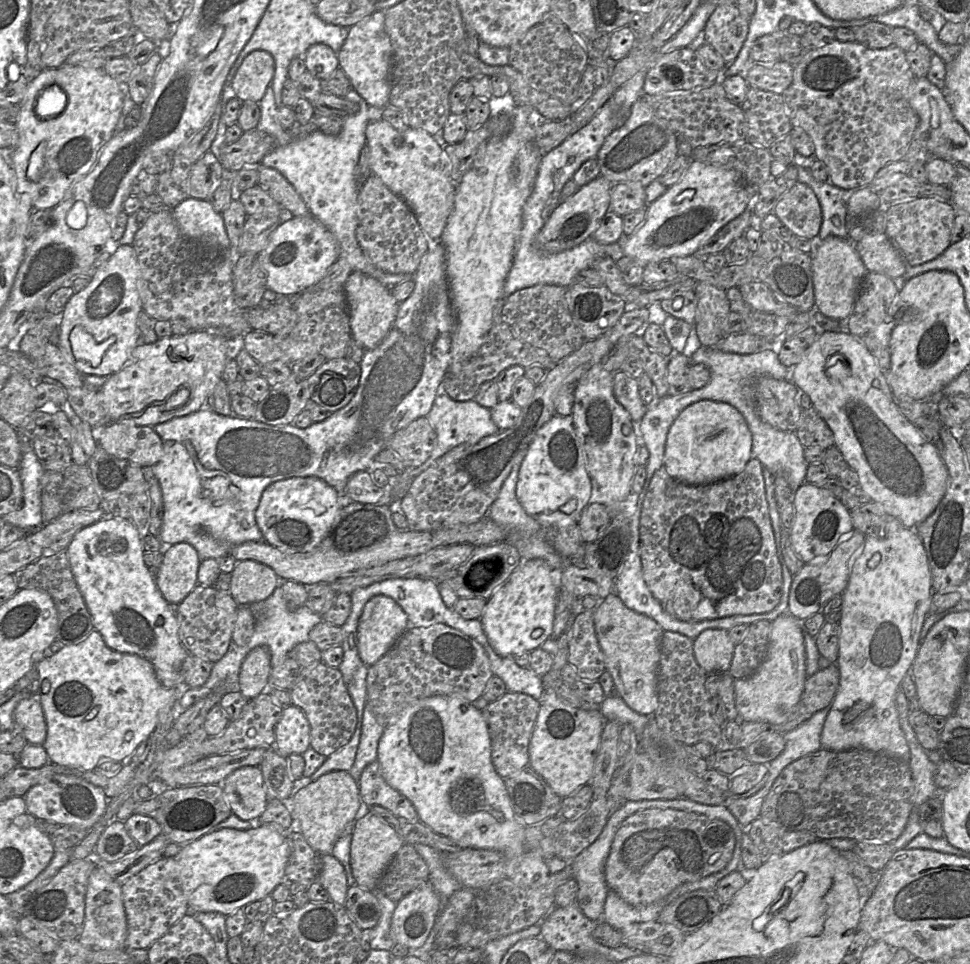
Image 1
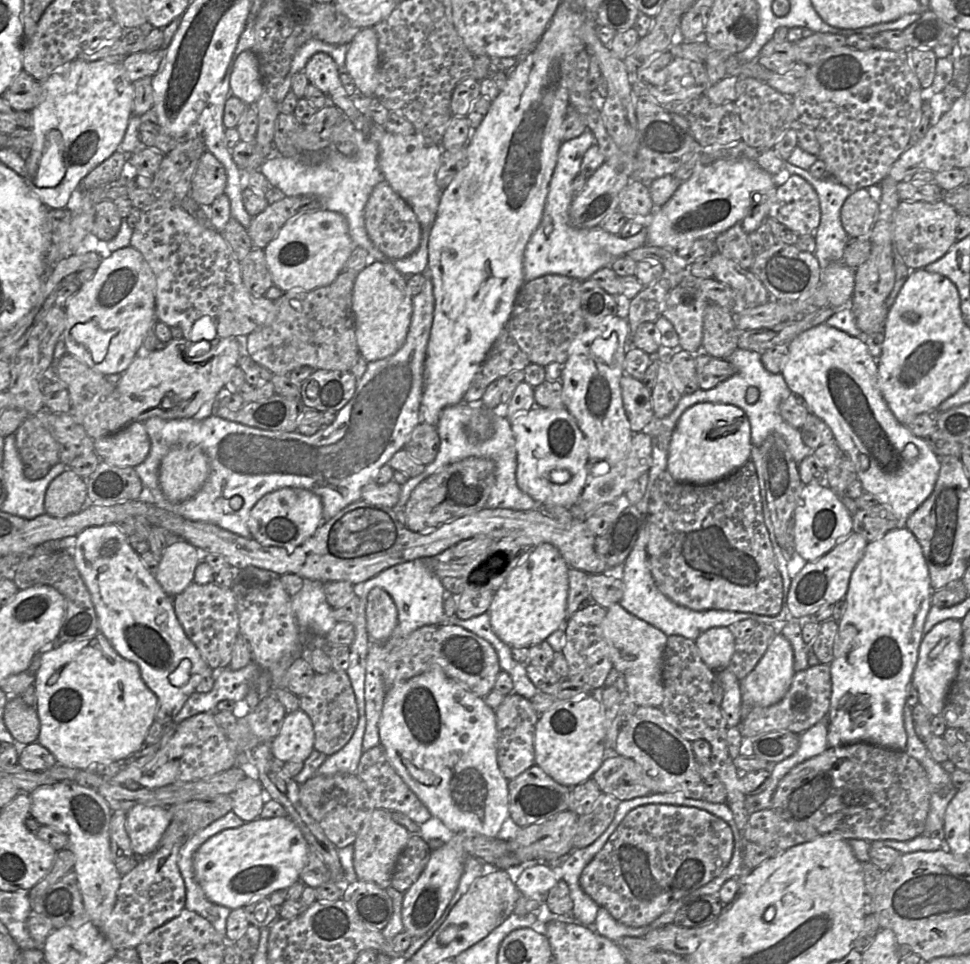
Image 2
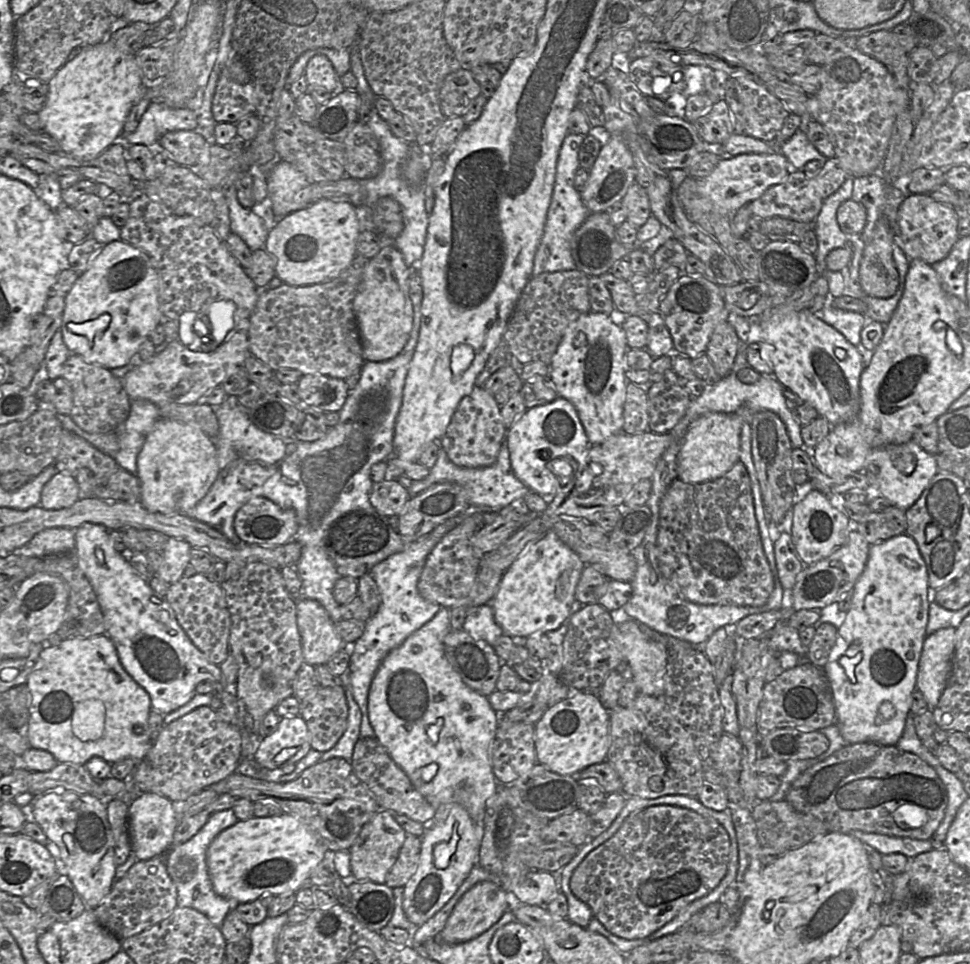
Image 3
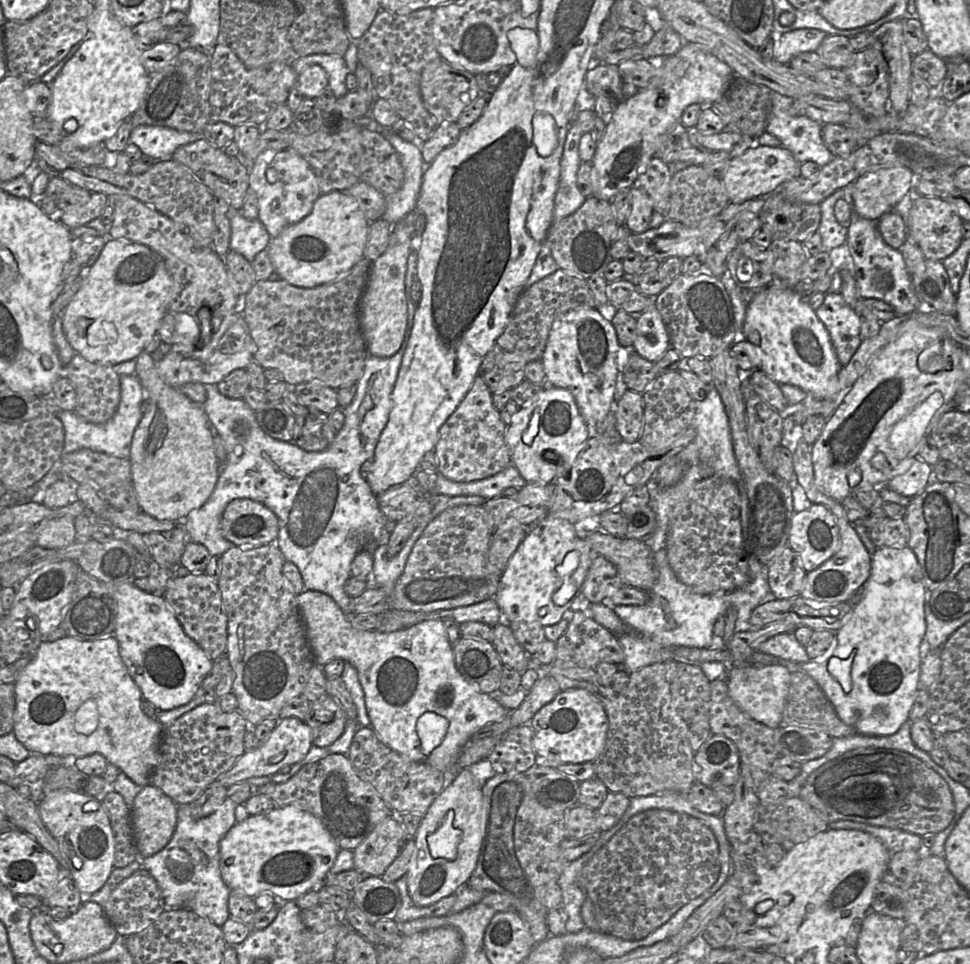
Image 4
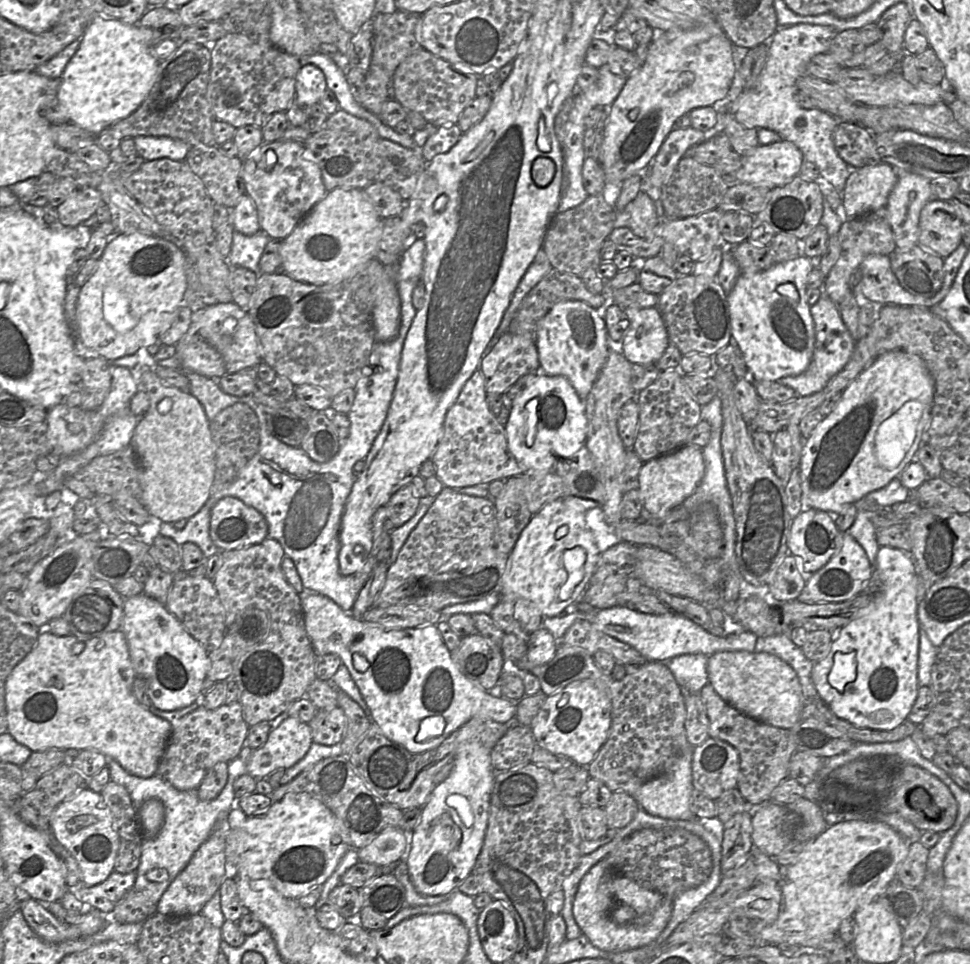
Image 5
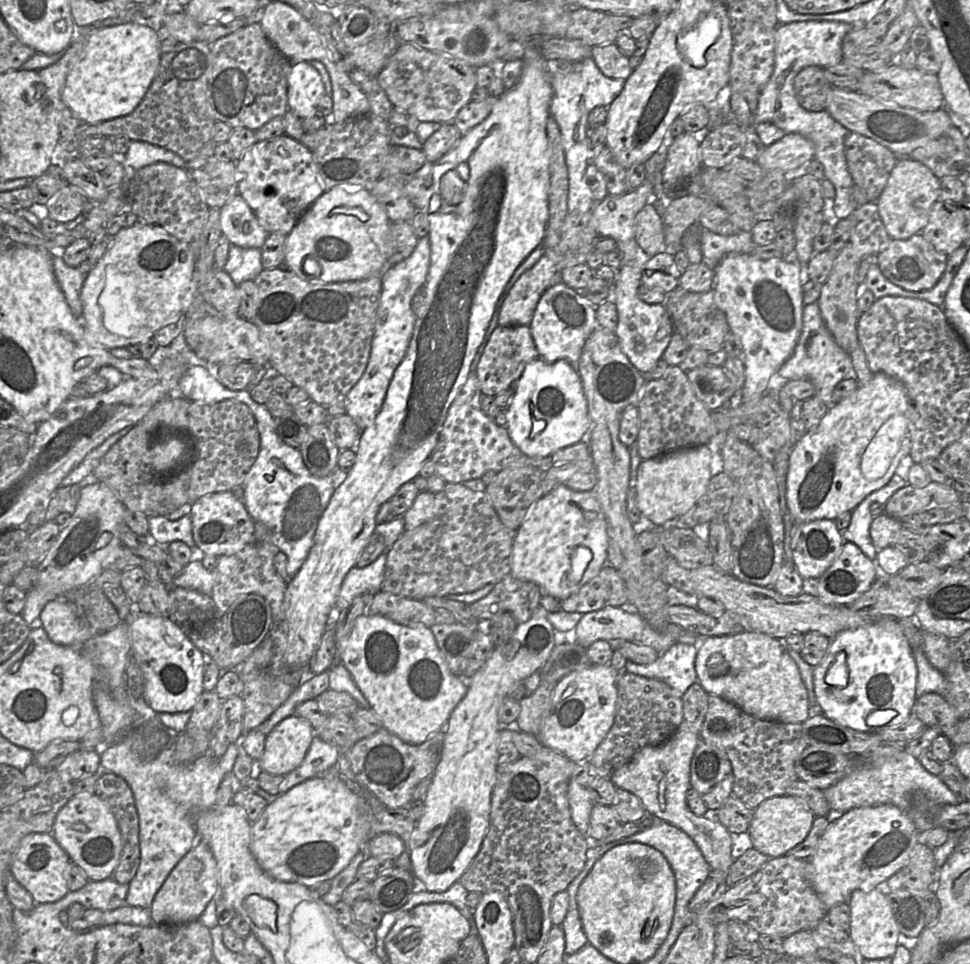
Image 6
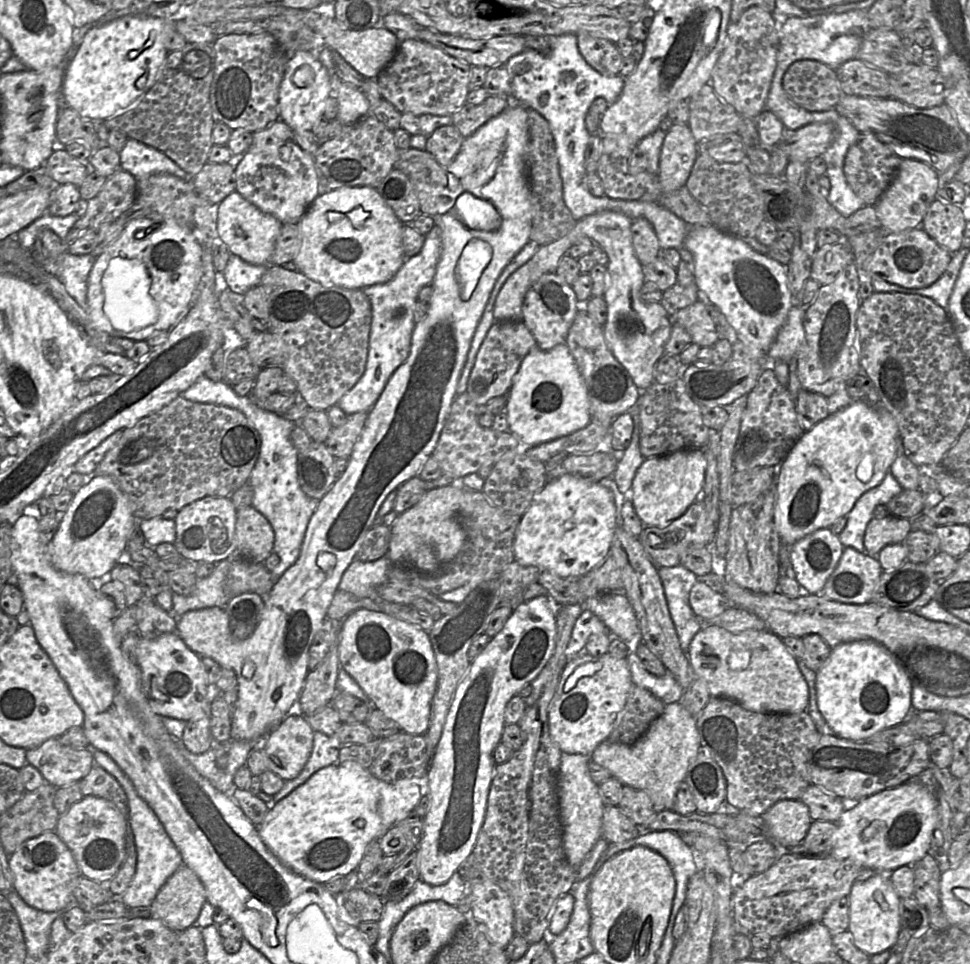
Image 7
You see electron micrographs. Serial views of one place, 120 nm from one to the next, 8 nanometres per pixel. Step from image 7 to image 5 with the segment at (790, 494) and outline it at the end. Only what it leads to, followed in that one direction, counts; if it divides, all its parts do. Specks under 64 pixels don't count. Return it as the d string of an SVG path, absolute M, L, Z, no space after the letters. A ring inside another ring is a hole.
M894 350L880 355L875 361L861 372L843 391L841 399L834 410L825 416L806 439L802 449L800 461L800 479L802 488L802 511L818 509L827 513L841 513L844 508L863 499L869 493L881 489L897 478L902 471L913 461L919 448L928 443L927 431L931 423L931 410L934 400L934 380L923 359L918 355L903 350Z

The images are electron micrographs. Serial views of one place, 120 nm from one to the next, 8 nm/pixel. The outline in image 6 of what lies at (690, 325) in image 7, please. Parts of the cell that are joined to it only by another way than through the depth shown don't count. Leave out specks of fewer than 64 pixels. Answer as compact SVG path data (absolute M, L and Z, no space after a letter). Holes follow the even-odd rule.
M677 286L674 290L665 293L663 304L672 319L674 331L679 333L690 346L700 347L708 352L723 346L725 335L730 329L725 313L714 301L712 290L707 292L689 292Z

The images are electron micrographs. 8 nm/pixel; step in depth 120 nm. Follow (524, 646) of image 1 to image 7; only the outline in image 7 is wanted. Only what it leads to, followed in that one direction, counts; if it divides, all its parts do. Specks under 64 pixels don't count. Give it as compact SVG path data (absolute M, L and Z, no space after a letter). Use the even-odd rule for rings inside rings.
M564 474L534 495L514 537L514 557L523 566L536 566L559 577L581 577L610 555L617 527L614 493L598 482Z

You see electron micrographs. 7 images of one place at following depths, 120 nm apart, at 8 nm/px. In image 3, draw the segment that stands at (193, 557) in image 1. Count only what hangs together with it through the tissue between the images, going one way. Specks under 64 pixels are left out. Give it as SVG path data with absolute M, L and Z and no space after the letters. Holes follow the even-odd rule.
M168 537L165 545L165 559L155 576L168 584L173 584L183 577L189 565L191 546L182 539Z

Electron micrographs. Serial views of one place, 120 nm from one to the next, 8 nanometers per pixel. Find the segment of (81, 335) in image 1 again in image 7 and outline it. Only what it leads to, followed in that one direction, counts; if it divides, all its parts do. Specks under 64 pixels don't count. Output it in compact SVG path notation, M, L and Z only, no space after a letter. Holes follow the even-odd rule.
M138 218L128 222L120 236L105 248L102 254L96 257L95 263L88 277L86 297L86 311L91 323L98 331L106 332L111 336L129 338L134 341L147 340L159 331L170 331L188 313L192 304L193 293L197 289L202 275L202 246L189 229L184 229L171 219L155 222L151 218Z

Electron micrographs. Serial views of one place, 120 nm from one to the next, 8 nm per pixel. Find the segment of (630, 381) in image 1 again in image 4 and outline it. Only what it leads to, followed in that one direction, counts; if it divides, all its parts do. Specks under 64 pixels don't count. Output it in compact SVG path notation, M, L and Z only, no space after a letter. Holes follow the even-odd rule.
M628 390L616 403L616 429L627 443L639 440L643 427L644 402L641 393Z

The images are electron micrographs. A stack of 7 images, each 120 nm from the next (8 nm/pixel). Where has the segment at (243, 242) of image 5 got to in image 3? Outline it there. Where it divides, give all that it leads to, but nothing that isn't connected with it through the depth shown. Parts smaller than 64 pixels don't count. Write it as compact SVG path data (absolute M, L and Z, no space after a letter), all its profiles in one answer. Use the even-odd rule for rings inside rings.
M237 196L229 200L229 215L231 232L242 238L252 252L265 249L270 230L266 227L262 216L244 208Z

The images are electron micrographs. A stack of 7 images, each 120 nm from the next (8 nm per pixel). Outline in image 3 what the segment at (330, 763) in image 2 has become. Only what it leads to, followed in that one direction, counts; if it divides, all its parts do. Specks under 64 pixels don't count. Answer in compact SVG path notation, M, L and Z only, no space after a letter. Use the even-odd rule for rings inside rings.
M346 682L343 683L343 688L345 690L349 710L348 726L337 744L322 754L321 761L329 760L334 757L341 757L351 761L355 744L360 738L360 707L351 694L349 684Z

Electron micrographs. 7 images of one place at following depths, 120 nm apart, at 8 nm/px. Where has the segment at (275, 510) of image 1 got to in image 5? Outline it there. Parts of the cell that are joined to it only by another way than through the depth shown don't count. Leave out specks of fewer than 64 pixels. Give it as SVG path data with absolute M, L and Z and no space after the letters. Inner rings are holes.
M226 496L211 510L210 537L220 551L249 547L268 537L268 524L258 510Z

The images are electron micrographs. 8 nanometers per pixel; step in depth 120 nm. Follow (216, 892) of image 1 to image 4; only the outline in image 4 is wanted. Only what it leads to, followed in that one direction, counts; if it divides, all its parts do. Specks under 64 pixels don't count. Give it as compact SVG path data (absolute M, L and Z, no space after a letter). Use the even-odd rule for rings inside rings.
M286 805L281 807L276 806L266 813L249 815L244 821L239 823L236 822L236 824L234 824L234 826L232 826L229 831L221 838L219 842L220 874L223 881L230 890L241 890L248 897L254 898L262 892L270 892L276 897L276 899L280 901L296 901L298 897L300 897L307 891L311 889L318 889L322 885L327 874L329 873L330 868L335 862L339 850L340 848L336 844L333 837L330 835L323 823L315 815L294 805Z

